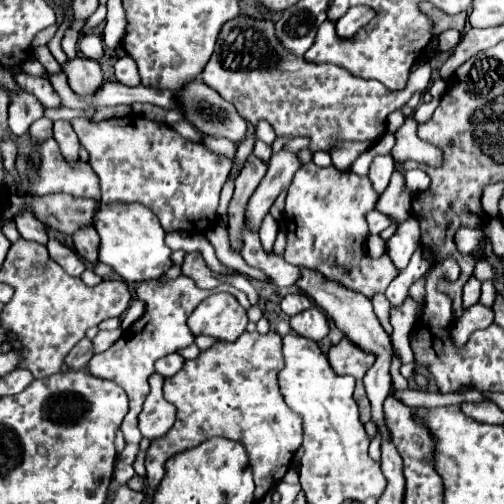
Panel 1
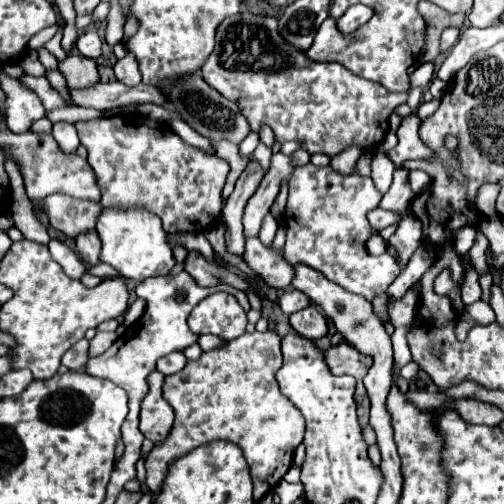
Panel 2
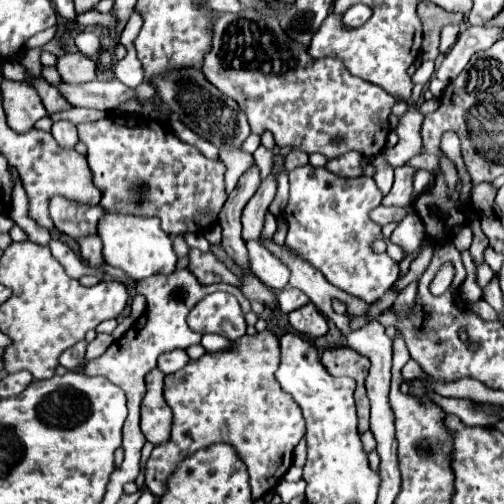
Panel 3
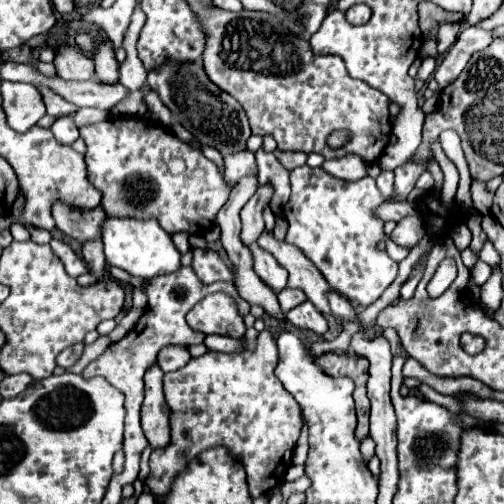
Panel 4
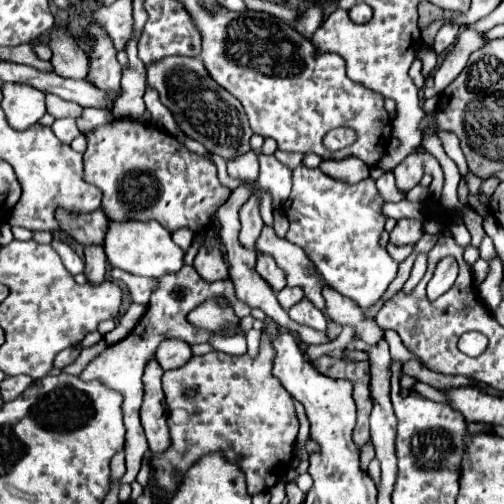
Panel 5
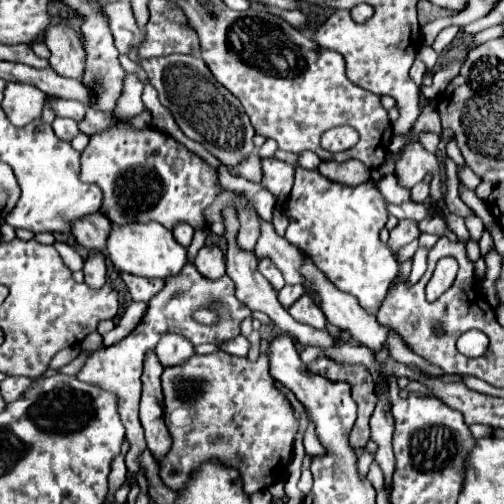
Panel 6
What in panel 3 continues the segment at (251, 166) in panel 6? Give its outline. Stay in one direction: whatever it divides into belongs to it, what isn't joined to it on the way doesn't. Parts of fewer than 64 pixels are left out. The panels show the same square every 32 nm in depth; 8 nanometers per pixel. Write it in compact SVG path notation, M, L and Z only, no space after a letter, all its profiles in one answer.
M230 146L220 148L220 160L226 164L226 186L230 186L230 192L236 186L238 178L254 164L252 154L244 152L244 150L230 148Z

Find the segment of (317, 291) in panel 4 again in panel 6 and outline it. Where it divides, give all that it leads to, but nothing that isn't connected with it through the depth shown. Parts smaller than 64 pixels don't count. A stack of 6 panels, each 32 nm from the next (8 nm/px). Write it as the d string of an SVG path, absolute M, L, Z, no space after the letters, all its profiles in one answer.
M260 218L260 238L254 248L256 258L270 258L276 268L282 272L288 284L304 284L304 276L298 272L298 266L304 262L300 248L290 244L286 238L274 232L274 226Z

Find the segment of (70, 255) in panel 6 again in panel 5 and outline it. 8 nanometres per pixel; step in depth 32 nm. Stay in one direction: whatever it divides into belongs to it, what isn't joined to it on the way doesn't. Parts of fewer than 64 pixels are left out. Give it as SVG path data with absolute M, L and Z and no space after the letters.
M54 240L54 242L52 242L52 248L58 252L58 256L62 258L64 266L68 268L70 274L78 274L78 272L84 270L84 260L82 260L68 244L64 244L64 242L60 242L60 240Z

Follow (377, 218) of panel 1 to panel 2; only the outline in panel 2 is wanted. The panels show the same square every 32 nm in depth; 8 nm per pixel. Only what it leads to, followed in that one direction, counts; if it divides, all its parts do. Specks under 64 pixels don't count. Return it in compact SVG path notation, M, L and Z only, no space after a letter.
M374 208L370 214L368 214L368 220L372 224L372 228L376 230L382 230L394 222L400 222L402 216L396 216L396 212L388 212L388 210L382 210L382 208Z

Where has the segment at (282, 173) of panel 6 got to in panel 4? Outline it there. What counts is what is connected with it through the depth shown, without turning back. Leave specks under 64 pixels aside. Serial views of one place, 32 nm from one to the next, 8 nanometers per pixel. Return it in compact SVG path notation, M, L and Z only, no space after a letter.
M264 150L256 152L258 160L258 184L272 184L272 200L270 208L274 214L282 212L282 206L290 198L290 172L276 160L274 154L268 154Z

